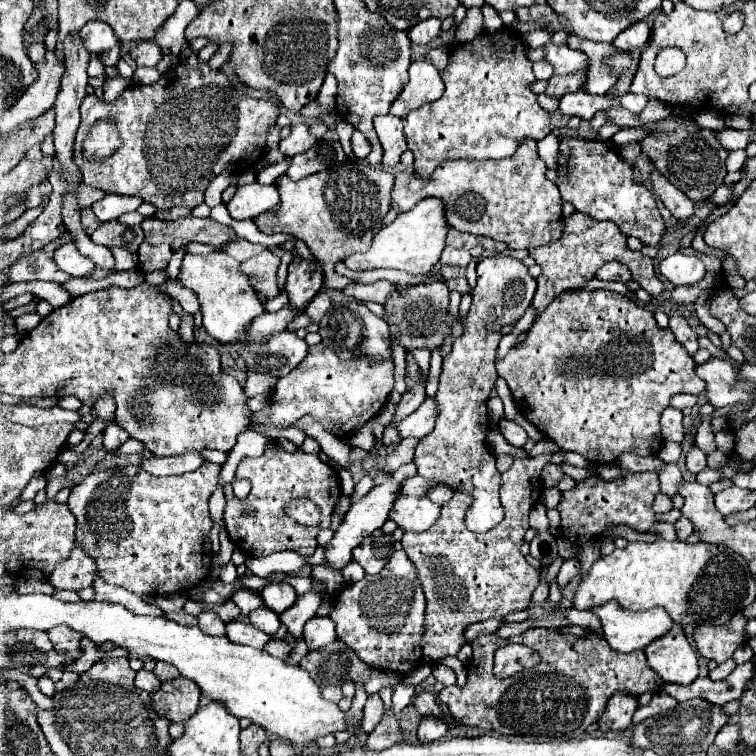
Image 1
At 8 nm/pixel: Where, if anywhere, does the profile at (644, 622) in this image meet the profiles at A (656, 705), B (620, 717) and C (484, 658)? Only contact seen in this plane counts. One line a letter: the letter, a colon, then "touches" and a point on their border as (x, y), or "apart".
A: apart
B: apart
C: touches (620, 651)

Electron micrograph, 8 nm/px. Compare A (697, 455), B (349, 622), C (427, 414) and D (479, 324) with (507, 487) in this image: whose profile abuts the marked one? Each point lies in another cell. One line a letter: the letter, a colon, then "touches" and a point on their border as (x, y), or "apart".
A: apart
B: touches (424, 599)
C: apart
D: touches (472, 502)

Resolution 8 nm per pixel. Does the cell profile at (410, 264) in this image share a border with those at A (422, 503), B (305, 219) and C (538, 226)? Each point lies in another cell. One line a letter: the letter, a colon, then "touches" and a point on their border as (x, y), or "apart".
A: apart
B: touches (368, 248)
C: touches (427, 197)

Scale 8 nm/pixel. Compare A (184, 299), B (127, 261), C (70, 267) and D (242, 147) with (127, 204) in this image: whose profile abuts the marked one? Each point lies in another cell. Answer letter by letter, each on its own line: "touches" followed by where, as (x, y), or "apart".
A: apart
B: apart
C: apart
D: touches (126, 195)

